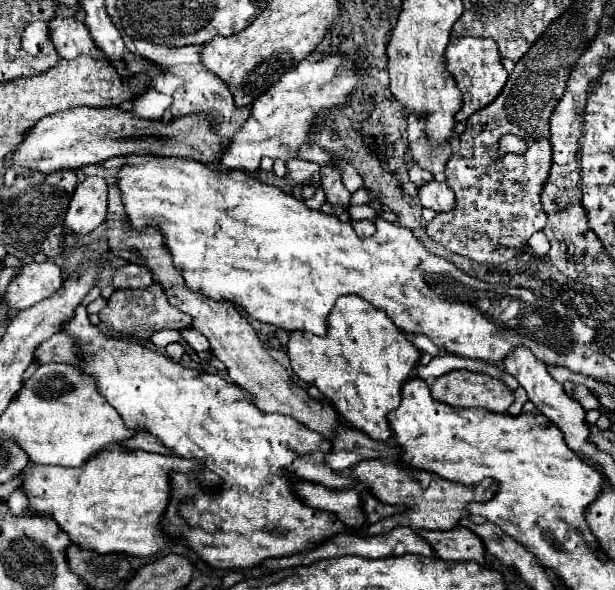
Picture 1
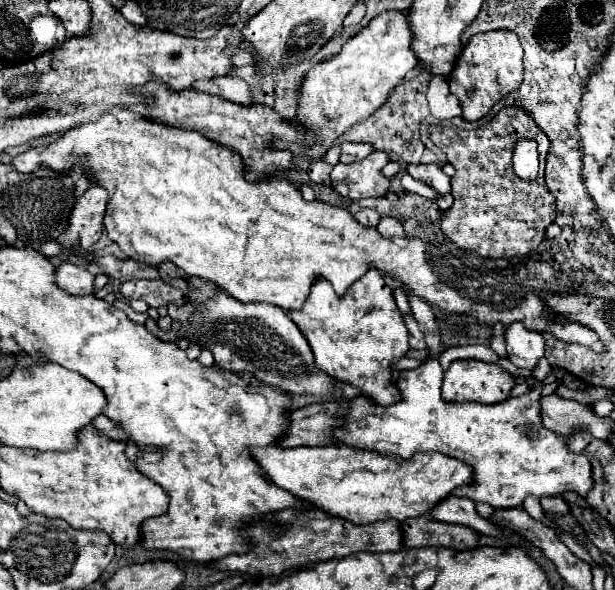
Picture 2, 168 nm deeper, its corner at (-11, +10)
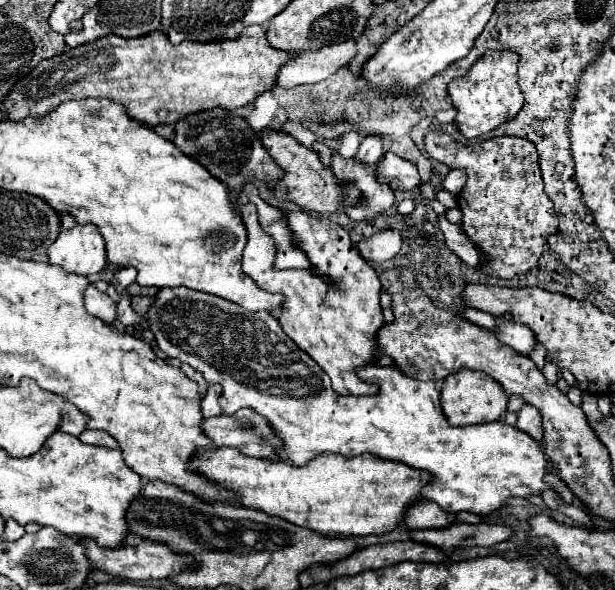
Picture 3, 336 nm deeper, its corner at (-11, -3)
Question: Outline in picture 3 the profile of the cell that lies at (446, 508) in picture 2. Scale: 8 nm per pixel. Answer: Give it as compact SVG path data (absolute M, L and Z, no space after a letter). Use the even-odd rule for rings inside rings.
M421 499L405 511L405 525L409 529L443 529L455 521L455 515L445 513L437 503Z

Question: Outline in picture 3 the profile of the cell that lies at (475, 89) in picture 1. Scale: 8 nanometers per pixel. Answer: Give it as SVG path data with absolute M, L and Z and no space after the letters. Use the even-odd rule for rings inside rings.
M487 51L467 75L457 77L449 83L449 97L457 109L455 125L467 139L475 139L511 121L523 107L521 89L517 83L517 53L513 51Z

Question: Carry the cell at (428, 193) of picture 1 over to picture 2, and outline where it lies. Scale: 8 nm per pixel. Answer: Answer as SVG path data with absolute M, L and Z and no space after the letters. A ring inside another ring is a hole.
M411 164L407 168L407 172L415 178L415 180L421 180L425 182L427 186L431 186L437 194L447 194L451 192L451 178L441 170L441 166L437 164Z

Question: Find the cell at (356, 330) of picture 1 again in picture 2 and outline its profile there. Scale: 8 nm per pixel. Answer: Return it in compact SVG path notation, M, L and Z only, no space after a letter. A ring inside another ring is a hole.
M369 270L351 284L343 298L335 296L327 280L319 280L303 308L291 312L291 320L299 326L313 350L315 366L327 376L359 388L373 404L385 408L401 400L391 372L391 364L409 352L409 332L401 316L391 288L377 270Z

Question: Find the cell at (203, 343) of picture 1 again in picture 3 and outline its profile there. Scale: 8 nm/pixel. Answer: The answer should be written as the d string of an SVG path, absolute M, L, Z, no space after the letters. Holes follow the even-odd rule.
M177 287L159 289L155 301L145 313L145 319L149 321L149 329L153 331L159 349L167 357L189 363L205 377L209 385L221 385L221 407L225 415L235 415L239 409L249 407L267 419L275 437L283 443L283 447L277 449L279 461L305 465L307 461L323 453L339 453L343 457L373 455L379 459L401 461L407 467L431 473L433 483L423 487L421 495L441 505L441 509L445 509L447 513L469 511L475 515L489 515L503 507L505 499L509 497L529 497L549 489L543 477L553 469L545 453L539 449L537 441L531 439L527 433L521 433L519 429L509 427L503 421L451 427L441 413L439 391L435 383L411 379L396 367L377 367L373 363L357 367L357 377L361 377L361 381L379 385L379 393L371 397L343 397L333 391L331 381L323 373L323 369L315 365L311 357L303 353L283 333L281 325L269 311L249 313L241 305L225 301L217 295Z

